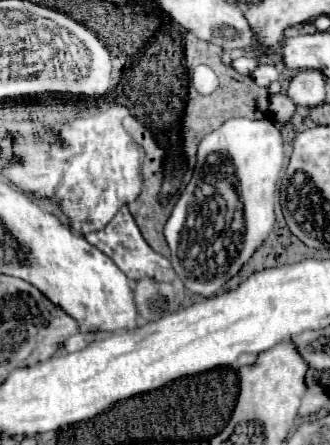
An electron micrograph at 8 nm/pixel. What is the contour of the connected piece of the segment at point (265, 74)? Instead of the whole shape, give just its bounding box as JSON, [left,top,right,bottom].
[253,64,279,88]

